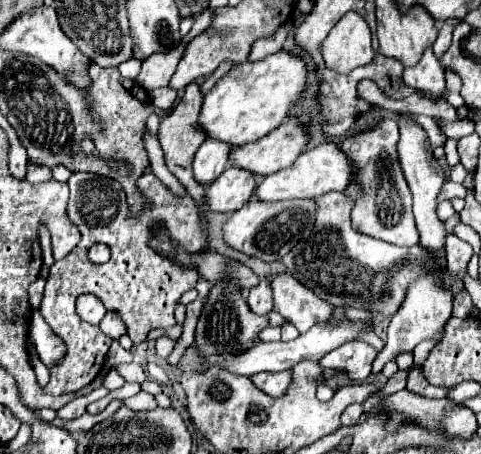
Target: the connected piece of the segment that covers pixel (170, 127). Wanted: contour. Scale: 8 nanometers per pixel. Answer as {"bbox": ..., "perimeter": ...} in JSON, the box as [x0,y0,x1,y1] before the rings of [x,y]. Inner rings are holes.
{"bbox":[158,81,206,209],"perimeter":[[[194,81],[188,83],[182,101],[174,107],[174,111],[170,115],[166,115],[160,121],[160,129],[158,129],[158,139],[160,139],[160,145],[164,149],[164,157],[166,157],[168,169],[178,177],[178,181],[186,187],[186,191],[196,199],[196,205],[200,209],[202,209],[204,187],[194,181],[194,175],[192,175],[192,157],[194,157],[196,149],[202,145],[202,141],[206,139],[206,137],[202,137],[202,133],[198,133],[198,129],[194,129],[194,121],[198,121],[198,109],[202,105],[202,97],[204,95],[200,91],[200,85],[194,83]]]}

